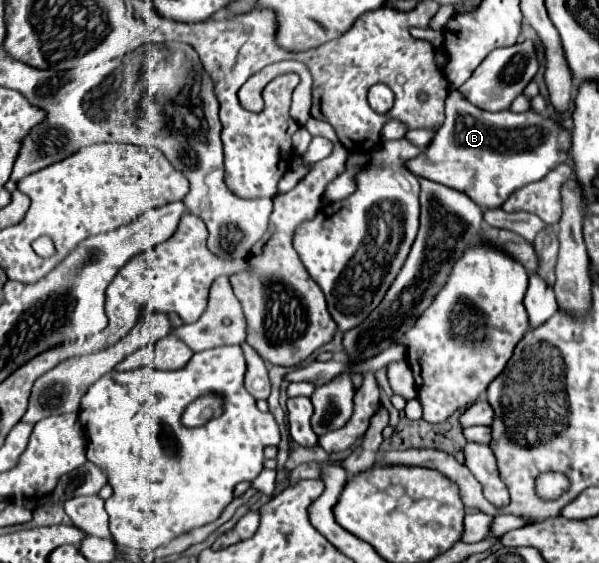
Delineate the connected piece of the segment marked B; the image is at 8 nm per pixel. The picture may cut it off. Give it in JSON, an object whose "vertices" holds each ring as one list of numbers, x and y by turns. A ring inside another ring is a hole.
{"vertices":[[452,89,446,99,444,125,434,133,432,143,418,157,410,159,406,163,406,167,418,177,426,177,426,179,442,183,446,187,452,187,460,193,466,193,482,209,494,209,494,207,500,207,512,191,532,183,532,181,542,179,558,163,564,163,568,157,568,151,570,151,568,135,570,133,554,119,540,117,532,111,526,111,526,113,513,113,510,110,482,111,482,109,470,105,456,89]]}

